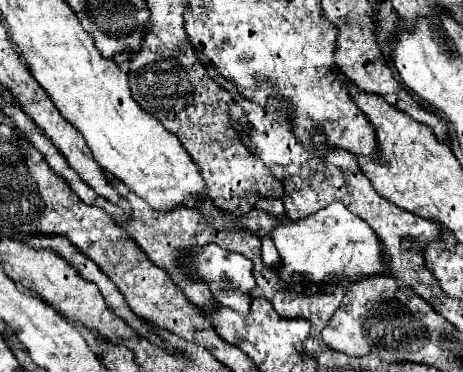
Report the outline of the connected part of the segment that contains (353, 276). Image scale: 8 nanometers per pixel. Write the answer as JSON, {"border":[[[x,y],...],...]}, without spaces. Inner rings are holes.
{"border":[[[333,202],[327,208],[319,210],[315,216],[309,216],[305,220],[293,222],[289,218],[285,220],[275,220],[273,216],[269,216],[263,210],[251,210],[249,214],[245,214],[243,218],[237,218],[237,224],[249,228],[253,234],[257,236],[265,236],[269,234],[275,240],[275,246],[285,262],[285,268],[280,268],[280,278],[283,278],[289,286],[297,284],[294,274],[307,274],[311,280],[315,282],[323,282],[323,284],[341,284],[341,282],[357,282],[357,280],[365,280],[371,276],[383,276],[389,274],[389,266],[387,266],[387,258],[385,258],[385,250],[383,244],[379,240],[379,236],[355,214],[351,214],[341,202]]]}

